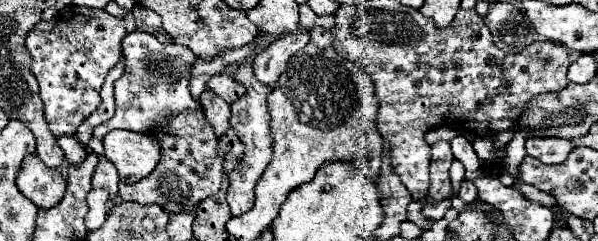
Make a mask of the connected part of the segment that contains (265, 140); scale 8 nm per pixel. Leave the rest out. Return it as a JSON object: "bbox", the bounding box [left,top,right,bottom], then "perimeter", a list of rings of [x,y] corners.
{"bbox":[228,65,272,217],"perimeter":[[[240,65],[238,73],[234,75],[234,79],[238,83],[242,83],[248,93],[244,97],[240,97],[234,105],[232,105],[232,117],[230,117],[230,125],[238,131],[238,137],[240,141],[246,145],[246,151],[242,155],[242,161],[238,163],[238,167],[230,173],[230,189],[228,189],[228,205],[230,205],[230,211],[234,217],[250,211],[250,207],[254,207],[254,189],[256,189],[256,183],[258,179],[262,177],[264,169],[268,167],[270,159],[272,159],[272,135],[270,135],[270,111],[268,111],[268,93],[272,91],[268,85],[260,83],[254,73],[252,73],[252,67],[250,65]]]}

